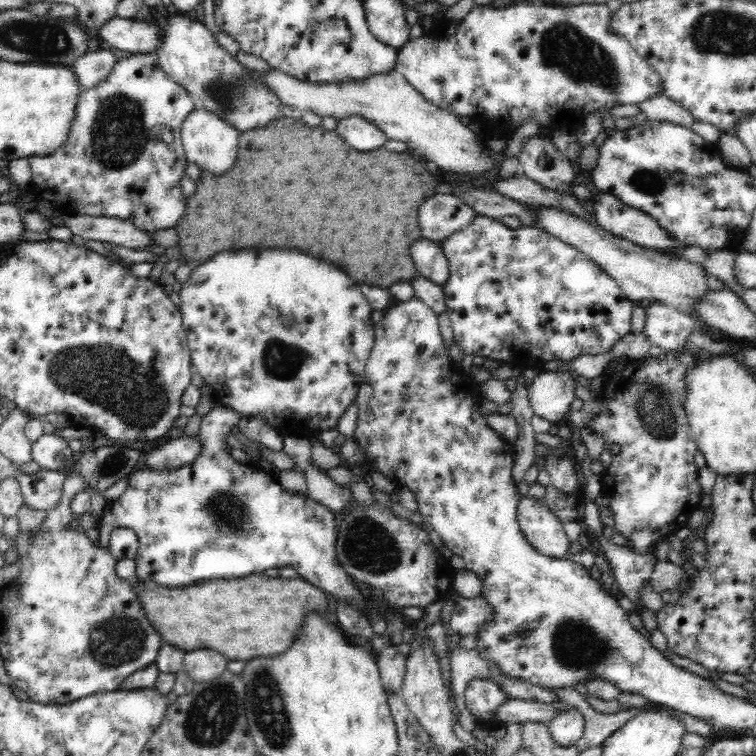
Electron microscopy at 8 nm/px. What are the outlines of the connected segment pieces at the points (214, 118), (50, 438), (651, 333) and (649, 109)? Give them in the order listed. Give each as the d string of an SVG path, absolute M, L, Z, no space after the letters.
M193 109L193 112L182 122L181 141L185 159L194 163L209 175L222 174L228 171L235 162L238 149L239 131L226 123L216 114L206 109Z
M46 432L32 443L32 458L41 469L64 471L74 462L74 455L68 440Z
M650 302L644 308L645 321L642 335L650 346L658 346L663 353L682 350L692 330L695 318L663 302Z
M665 95L646 100L640 109L653 122L670 122L688 129L693 129L696 122L689 110L682 108Z

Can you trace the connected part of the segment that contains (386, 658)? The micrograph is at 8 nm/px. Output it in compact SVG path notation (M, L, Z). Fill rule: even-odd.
M388 644L380 650L376 662L382 684L387 692L401 694L407 669L407 656L398 651L394 644Z

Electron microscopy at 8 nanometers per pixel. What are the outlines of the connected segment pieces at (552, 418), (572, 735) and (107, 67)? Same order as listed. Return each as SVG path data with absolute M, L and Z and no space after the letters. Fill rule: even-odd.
M544 370L527 388L534 414L558 425L567 422L570 405L576 399L577 384L571 372Z
M570 707L566 714L556 716L547 725L552 741L556 741L562 748L568 748L582 738L585 721L576 708Z
M106 46L98 52L88 52L79 56L73 66L72 75L80 90L90 90L104 80L112 70L117 58Z

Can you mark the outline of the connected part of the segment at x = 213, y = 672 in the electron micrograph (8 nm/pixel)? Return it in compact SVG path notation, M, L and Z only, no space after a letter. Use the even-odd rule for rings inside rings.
M196 650L184 655L181 670L196 684L214 680L226 670L226 658L214 650Z

